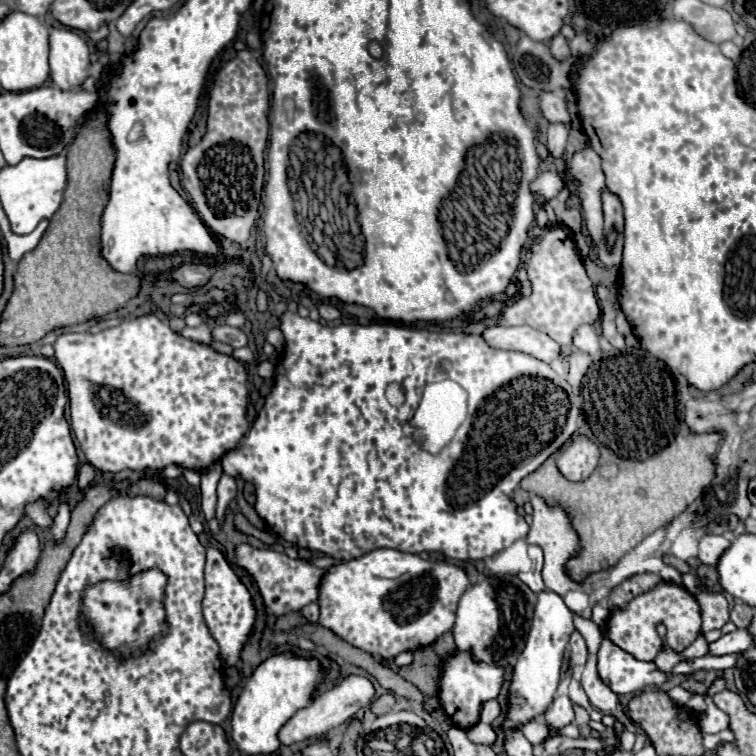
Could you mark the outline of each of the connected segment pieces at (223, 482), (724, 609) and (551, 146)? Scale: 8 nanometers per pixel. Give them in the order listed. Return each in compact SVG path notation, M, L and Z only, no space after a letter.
M222 474L220 482L218 482L218 508L216 508L215 517L222 522L224 512L228 508L228 504L236 498L236 480L228 474Z
M702 590L698 592L698 602L704 628L721 629L728 622L728 602L720 592Z
M550 124L548 128L548 150L554 158L560 158L564 154L566 148L566 140L568 140L568 126L564 124Z

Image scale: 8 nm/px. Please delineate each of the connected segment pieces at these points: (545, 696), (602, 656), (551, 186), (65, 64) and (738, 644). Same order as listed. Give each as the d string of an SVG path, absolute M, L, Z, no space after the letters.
M540 592L538 604L534 608L534 620L532 628L524 646L524 652L518 656L514 668L512 668L512 682L508 688L508 708L506 716L502 720L502 730L510 732L526 722L542 716L546 708L552 704L560 680L560 668L564 658L564 648L570 640L570 634L574 632L572 624L574 614L566 608L564 600L556 596L554 592Z
M596 604L592 608L592 620L598 624L600 628L600 636L602 636L602 642L600 642L600 650L598 650L598 676L600 680L614 692L614 694L632 694L632 692L638 692L646 686L662 686L670 674L658 670L658 666L654 662L644 662L644 660L636 660L632 654L624 652L622 648L618 648L606 634L606 620L608 620L610 612L606 608L606 604Z
M548 170L542 172L534 182L532 182L532 192L536 192L538 196L538 204L544 204L546 200L554 198L562 188L564 188L564 180L556 170Z
M52 28L50 36L50 80L62 90L76 90L86 76L102 76L104 64L90 64L88 44L72 30Z
M740 628L730 634L722 634L716 642L708 642L708 654L710 656L724 656L724 654L736 654L742 652L744 648L752 646L752 636L748 630Z

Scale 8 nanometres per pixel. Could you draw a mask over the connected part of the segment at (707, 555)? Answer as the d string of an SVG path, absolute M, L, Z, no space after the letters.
M706 534L700 538L700 548L698 548L698 558L702 564L716 566L724 550L730 546L730 540L716 536L716 534Z

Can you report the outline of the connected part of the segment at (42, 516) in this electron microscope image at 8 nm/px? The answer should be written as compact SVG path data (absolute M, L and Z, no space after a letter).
M34 502L30 506L26 506L26 516L36 524L36 526L42 526L42 528L52 528L54 520L48 516L46 512L46 504L44 502Z

